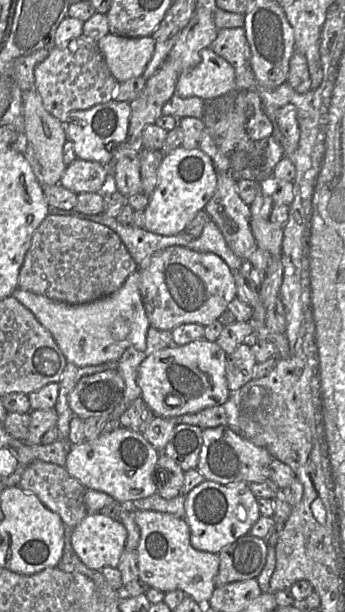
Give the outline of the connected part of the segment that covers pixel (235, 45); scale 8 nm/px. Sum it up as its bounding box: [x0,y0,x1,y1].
[209,28,260,91]

